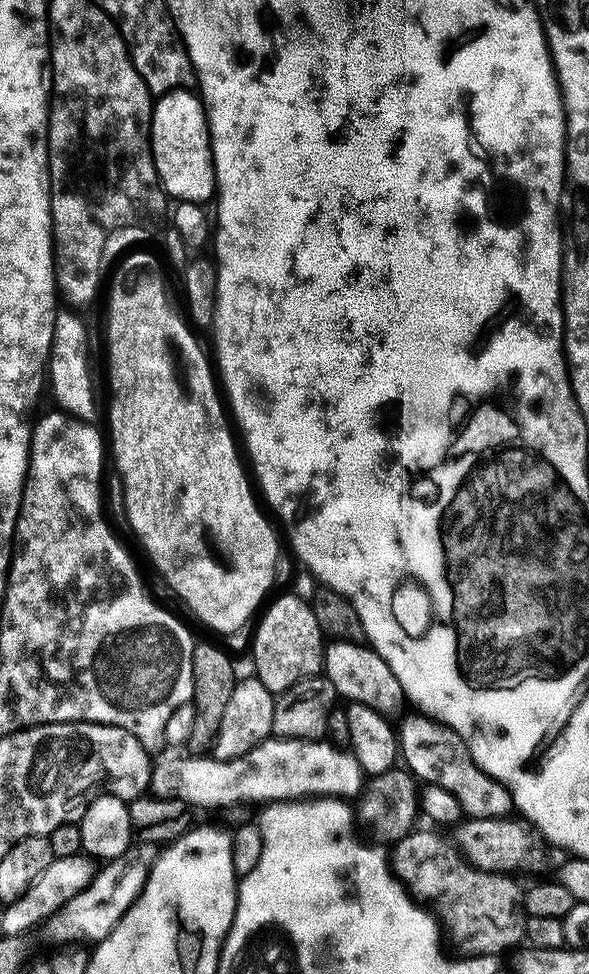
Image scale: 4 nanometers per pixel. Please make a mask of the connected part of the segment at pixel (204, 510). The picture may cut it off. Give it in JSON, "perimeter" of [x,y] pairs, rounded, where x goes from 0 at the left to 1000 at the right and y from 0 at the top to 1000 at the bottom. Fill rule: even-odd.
{"perimeter":[[[224,259],[199,273],[190,283],[190,297],[183,300],[183,398],[190,401],[182,444],[187,472],[197,475],[197,485],[211,500],[217,538],[260,581],[272,586],[273,593],[350,644],[390,651],[416,644],[421,636],[433,633],[450,619],[448,611],[469,595],[475,559],[467,544],[441,527],[443,518],[431,508],[423,486],[418,480],[414,486],[407,477],[407,468],[401,465],[404,452],[390,438],[362,375],[355,367],[353,370],[346,367],[338,351],[326,346],[328,338],[307,324],[285,313],[272,271],[255,260]]]}

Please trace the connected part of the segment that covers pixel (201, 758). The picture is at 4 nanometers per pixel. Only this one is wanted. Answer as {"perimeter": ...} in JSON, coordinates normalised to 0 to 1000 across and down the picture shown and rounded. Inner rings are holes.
{"perimeter":[[[457,758],[431,766],[418,774],[394,780],[368,780],[353,774],[311,774],[294,780],[265,780],[258,786],[255,813],[273,821],[311,821],[321,828],[374,830],[404,825],[411,821],[447,823],[494,823],[511,819],[599,819],[613,816],[621,804],[618,792],[596,771],[570,768],[562,762],[540,760],[491,760]]]}

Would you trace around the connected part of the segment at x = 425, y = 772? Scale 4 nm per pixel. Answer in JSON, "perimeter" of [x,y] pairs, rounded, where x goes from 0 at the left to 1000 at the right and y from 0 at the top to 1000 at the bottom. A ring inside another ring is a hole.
{"perimeter":[[[718,733],[698,734],[676,745],[676,772],[691,792],[698,793],[708,802],[750,807],[750,811],[764,811],[764,815],[771,815],[781,833],[789,839],[805,842],[854,842],[868,839],[873,834],[868,815],[859,811],[859,807],[852,807],[837,797],[825,795],[808,785],[805,778],[795,773],[795,767],[776,756],[767,755],[766,749],[754,743],[744,743]]]}

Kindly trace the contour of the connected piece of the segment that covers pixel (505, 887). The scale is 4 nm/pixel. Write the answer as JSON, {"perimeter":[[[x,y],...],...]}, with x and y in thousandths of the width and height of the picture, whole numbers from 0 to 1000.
{"perimeter":[[[694,854],[672,863],[662,875],[662,891],[672,903],[686,910],[699,924],[730,933],[745,952],[757,955],[759,968],[762,965],[781,976],[776,978],[783,983],[842,982],[861,973],[874,974],[891,964],[893,937],[886,931],[886,912],[866,903],[864,898],[808,891],[786,882],[766,866],[761,867],[733,854]]]}

